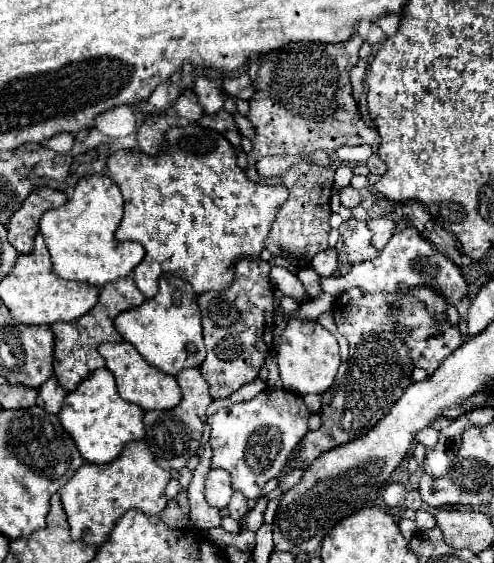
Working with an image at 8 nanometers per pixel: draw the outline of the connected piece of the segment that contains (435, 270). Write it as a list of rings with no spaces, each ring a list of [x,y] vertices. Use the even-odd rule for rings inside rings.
[[[407,227],[401,233],[395,233],[389,243],[385,245],[385,249],[379,253],[377,259],[373,261],[365,261],[359,265],[353,265],[349,273],[341,275],[341,277],[321,277],[319,279],[323,291],[337,295],[337,293],[345,293],[351,287],[361,287],[367,293],[403,293],[407,289],[407,285],[431,285],[437,291],[441,291],[443,295],[447,295],[451,299],[453,305],[459,305],[461,295],[467,291],[467,281],[463,279],[459,267],[449,261],[445,255],[441,255],[415,227]]]

